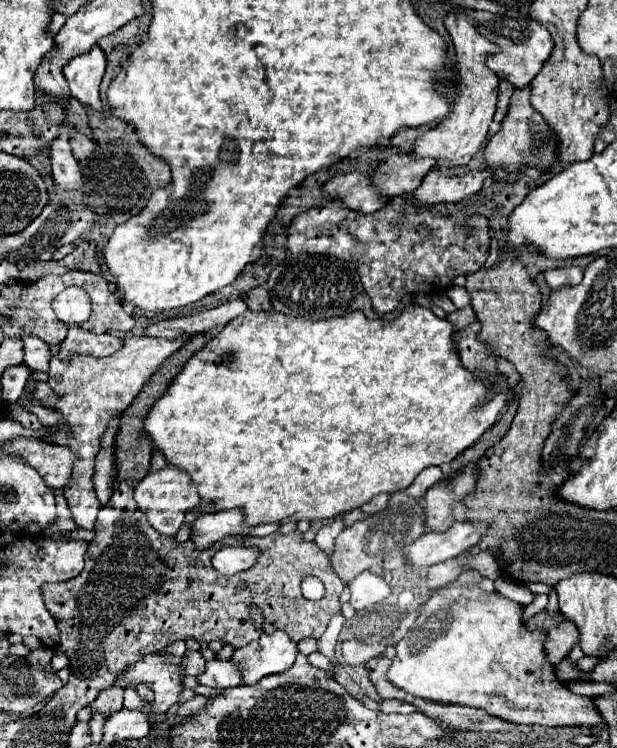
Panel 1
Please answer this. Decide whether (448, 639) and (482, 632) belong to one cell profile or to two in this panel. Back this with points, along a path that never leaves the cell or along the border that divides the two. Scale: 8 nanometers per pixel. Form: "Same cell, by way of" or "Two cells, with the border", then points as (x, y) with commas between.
Same cell, by way of (450, 639)

